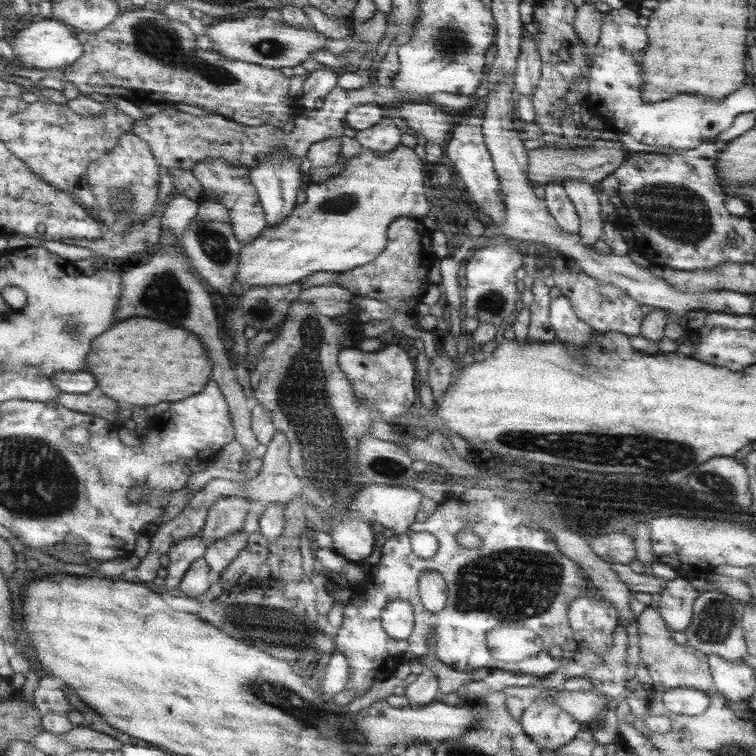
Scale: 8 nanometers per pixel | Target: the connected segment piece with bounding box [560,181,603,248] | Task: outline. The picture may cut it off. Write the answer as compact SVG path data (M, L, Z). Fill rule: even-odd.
M563 181L566 197L571 201L578 216L578 231L581 242L591 248L597 242L602 229L603 218L594 185L579 181Z

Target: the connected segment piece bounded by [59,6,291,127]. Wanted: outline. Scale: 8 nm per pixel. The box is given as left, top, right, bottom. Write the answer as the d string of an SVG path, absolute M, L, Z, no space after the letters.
M145 6L139 8L139 12L129 12L126 9L111 25L93 34L75 29L74 31L84 44L84 56L69 67L64 67L59 73L65 81L74 84L82 94L101 99L107 95L124 98L127 94L155 94L155 100L161 98L161 101L171 103L184 102L249 126L269 124L277 127L277 122L281 118L283 122L287 122L289 118L283 102L291 88L291 77L285 76L280 69L225 58L215 50L201 50L195 33L187 24L155 12L155 7L150 6L149 9L149 6Z

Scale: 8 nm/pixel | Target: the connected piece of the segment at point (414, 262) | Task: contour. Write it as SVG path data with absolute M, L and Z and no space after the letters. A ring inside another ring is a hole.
M405 216L396 218L396 219L392 222L392 224L388 226L388 230L387 230L387 245L385 246L385 249L380 253L381 256L378 255L376 258L374 258L373 261L369 261L368 264L358 266L358 267L356 267L355 269L351 269L351 270L345 271L344 273L337 273L336 280L335 280L335 281L329 282L329 284L336 284L337 286L340 286L341 288L345 288L345 290L347 290L347 292L350 292L353 296L365 297L365 298L370 298L370 299L373 299L373 300L378 300L379 302L384 302L387 306L389 306L389 308L392 308L392 310L394 310L394 313L393 313L389 318L386 318L386 319L383 320L383 321L371 321L371 322L367 322L367 324L363 323L363 324L361 325L361 336L362 336L362 339L365 339L365 338L366 338L366 339L369 339L369 338L370 338L370 339L371 339L371 338L376 339L376 337L377 337L378 335L380 335L380 334L383 333L383 332L387 332L388 330L389 330L389 331L393 331L394 333L402 333L403 336L406 336L407 338L412 338L412 339L414 339L414 340L415 340L415 339L421 340L421 342L423 343L423 350L425 351L425 358L426 358L429 362L431 362L431 359L433 359L433 357L435 357L435 354L436 354L436 352L437 352L437 344L435 344L435 340L437 339L437 337L438 337L440 334L439 334L439 332L432 332L432 331L429 332L429 331L418 330L418 329L413 325L413 318L416 317L416 313L417 313L417 311L416 311L416 309L415 309L416 304L419 303L419 302L421 302L421 297L422 297L423 293L425 292L425 290L428 288L428 285L429 285L429 282L426 280L426 278L427 278L427 271L430 269L430 266L437 260L437 258L435 257L435 255L433 255L433 252L431 251L431 246L430 246L430 235L431 235L431 234L432 234L431 230L429 230L422 222L421 222L421 224L419 224L419 222L417 222L417 220L415 220L415 219L409 220L409 217L405 217ZM405 298L411 298L411 300L413 300L413 302L415 302L415 307L412 307L412 308L406 307L406 306L404 305L404 303L403 303L403 300L405 300Z

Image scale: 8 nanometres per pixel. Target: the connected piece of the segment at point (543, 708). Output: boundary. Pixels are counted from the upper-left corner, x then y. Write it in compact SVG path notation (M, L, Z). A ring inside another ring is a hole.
M539 697L530 702L518 718L518 723L531 742L543 750L561 748L584 729L560 710L552 702L552 697Z

